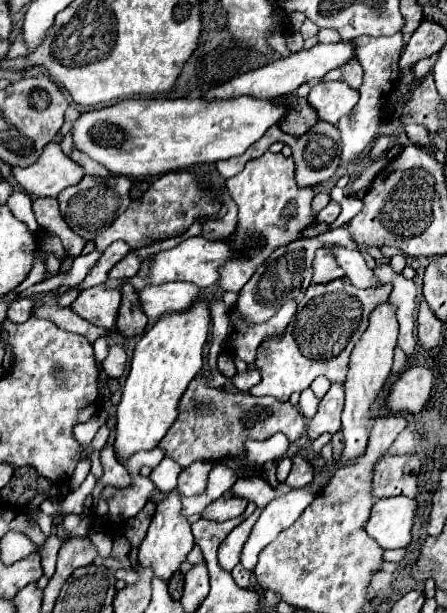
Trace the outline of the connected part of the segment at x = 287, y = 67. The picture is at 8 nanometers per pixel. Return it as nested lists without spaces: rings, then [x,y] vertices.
[[[336,42],[336,44],[316,44],[310,50],[302,50],[296,52],[288,58],[280,58],[268,66],[262,66],[258,70],[246,72],[242,76],[236,76],[232,80],[228,80],[226,84],[208,90],[204,96],[210,98],[232,98],[232,96],[240,96],[240,94],[252,94],[258,98],[272,98],[272,96],[288,96],[292,92],[298,90],[300,84],[304,82],[314,82],[314,80],[322,80],[322,76],[330,70],[340,68],[344,62],[352,60],[354,54],[354,44],[352,42]]]

